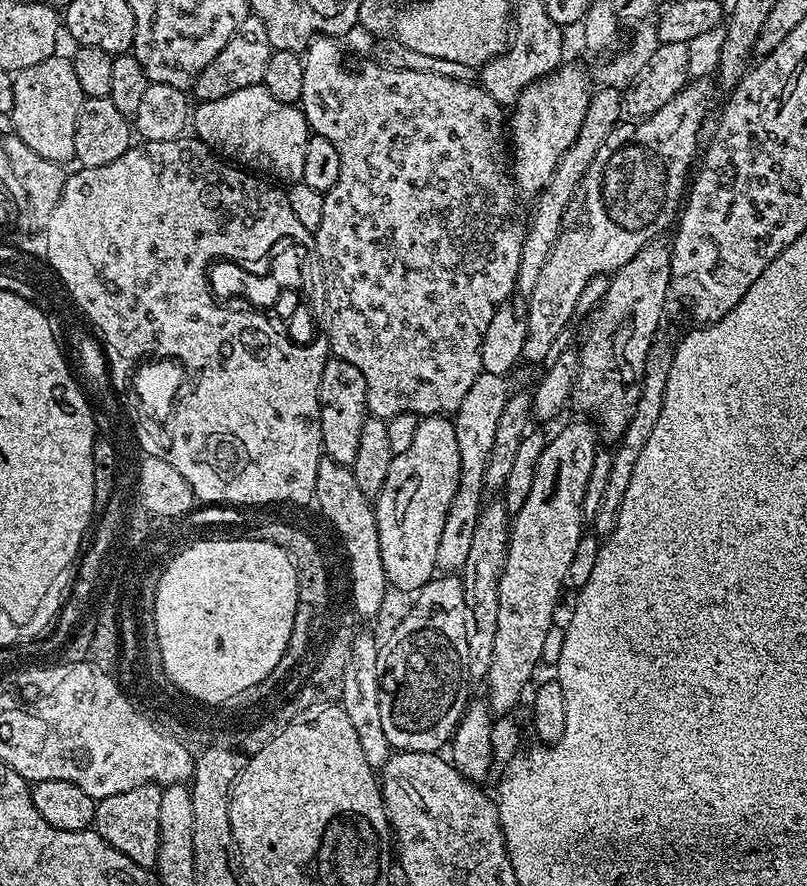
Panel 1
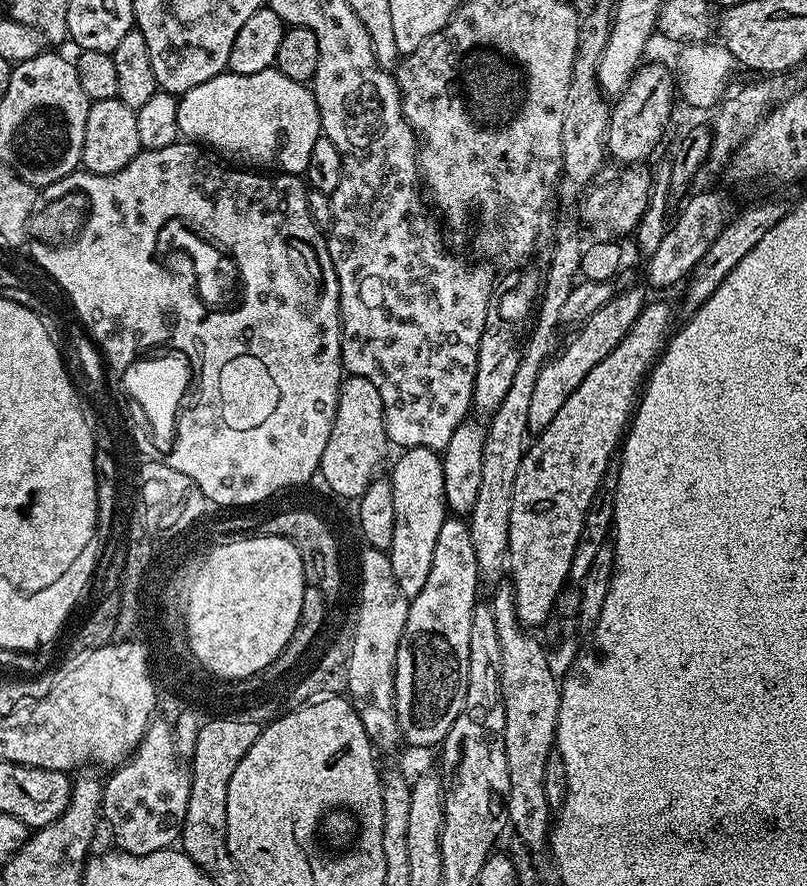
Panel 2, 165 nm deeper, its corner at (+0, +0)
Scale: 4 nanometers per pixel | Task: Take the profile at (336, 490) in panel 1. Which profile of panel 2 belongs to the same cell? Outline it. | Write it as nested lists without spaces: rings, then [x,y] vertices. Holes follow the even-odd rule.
[[[365,547],[361,554],[358,602],[360,613],[355,613],[348,691],[366,734],[377,749],[392,748],[401,743],[400,727],[396,721],[396,655],[406,626],[409,597],[400,593],[398,582],[387,552]]]

